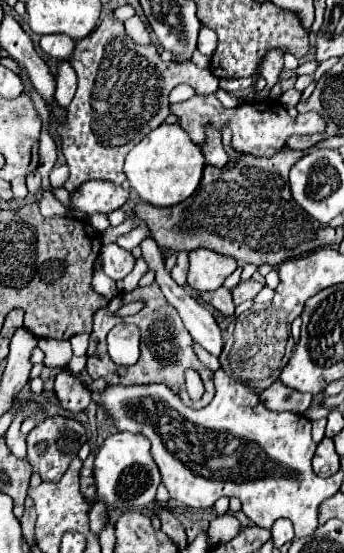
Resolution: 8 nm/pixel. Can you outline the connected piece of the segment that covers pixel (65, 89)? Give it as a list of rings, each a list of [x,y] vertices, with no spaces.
[[[64,61],[58,65],[58,83],[56,83],[56,93],[54,93],[56,105],[66,107],[66,103],[72,101],[74,91],[76,91],[76,75],[74,75],[72,65]]]

